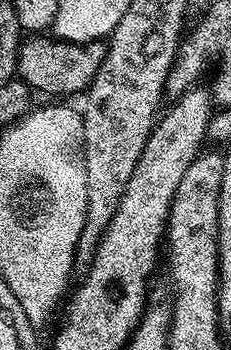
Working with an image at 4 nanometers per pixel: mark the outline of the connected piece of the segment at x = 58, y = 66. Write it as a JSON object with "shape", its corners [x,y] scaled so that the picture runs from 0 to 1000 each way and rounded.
{"shape":[[[147,94],[91,114],[69,171],[69,214],[152,263],[351,274],[416,220],[463,143],[463,126],[433,111],[394,123],[281,123],[273,111],[221,106],[199,94]]]}

